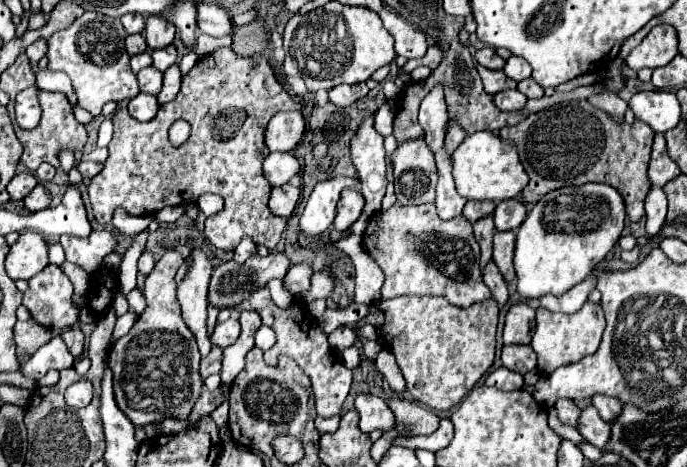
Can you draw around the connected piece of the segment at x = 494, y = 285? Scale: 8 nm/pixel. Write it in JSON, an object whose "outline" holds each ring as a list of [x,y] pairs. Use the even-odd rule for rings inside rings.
{"outline":[[[489,261],[483,269],[483,281],[485,285],[491,289],[493,297],[499,301],[499,307],[503,307],[507,303],[507,283],[503,279],[503,275],[499,273],[497,265],[493,261]]]}

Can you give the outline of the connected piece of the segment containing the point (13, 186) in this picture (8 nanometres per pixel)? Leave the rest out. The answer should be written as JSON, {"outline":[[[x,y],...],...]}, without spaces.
{"outline":[[[23,171],[11,179],[11,183],[7,185],[7,191],[13,201],[21,201],[25,195],[29,195],[33,191],[35,185],[37,185],[37,177],[29,171]]]}

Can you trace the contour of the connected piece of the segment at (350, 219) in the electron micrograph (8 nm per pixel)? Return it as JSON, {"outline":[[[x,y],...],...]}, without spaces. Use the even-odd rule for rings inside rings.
{"outline":[[[345,189],[341,193],[341,201],[337,205],[337,217],[335,217],[333,227],[337,231],[347,231],[363,213],[363,205],[365,205],[365,199],[359,191]]]}

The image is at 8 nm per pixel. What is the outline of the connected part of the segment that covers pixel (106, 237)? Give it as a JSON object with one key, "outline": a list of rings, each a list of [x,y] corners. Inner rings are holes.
{"outline":[[[97,227],[85,239],[73,235],[61,235],[59,241],[65,249],[67,261],[79,265],[87,273],[93,273],[97,267],[101,267],[101,261],[117,249],[117,231]]]}

